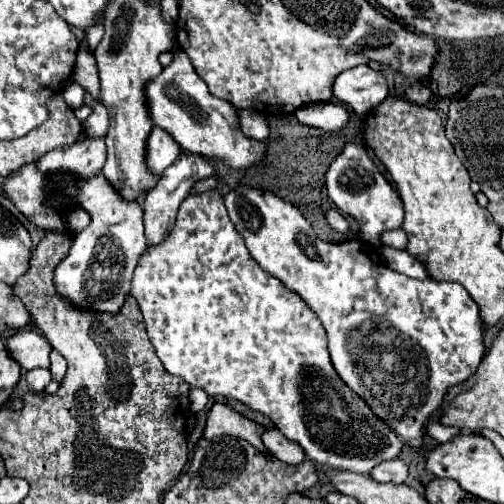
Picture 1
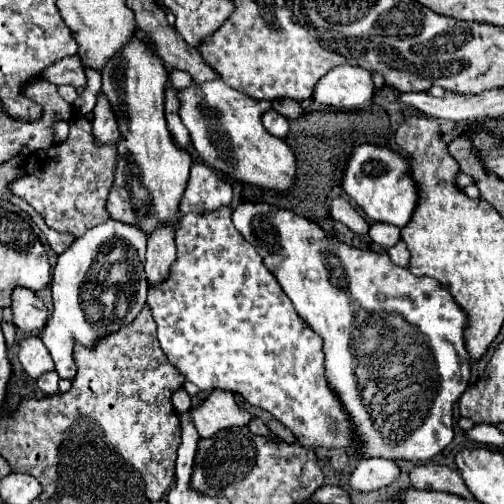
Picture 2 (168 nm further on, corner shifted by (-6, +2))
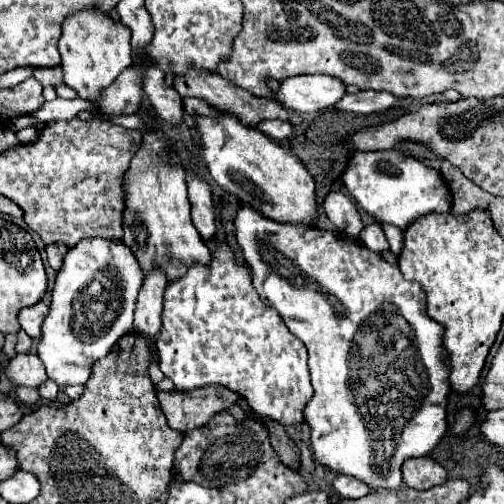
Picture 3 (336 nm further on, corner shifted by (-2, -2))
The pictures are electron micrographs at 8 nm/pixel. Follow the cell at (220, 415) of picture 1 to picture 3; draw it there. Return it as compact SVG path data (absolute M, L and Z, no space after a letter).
M204 386L190 392L158 392L160 408L168 426L176 432L204 428L216 412L226 412L236 404L238 394L224 386Z

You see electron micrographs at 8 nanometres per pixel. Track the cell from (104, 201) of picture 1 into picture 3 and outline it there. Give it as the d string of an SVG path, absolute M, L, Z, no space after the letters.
M88 238L92 242L82 242L82 244L76 244L74 248L70 248L70 252L64 256L64 268L60 268L60 272L56 274L56 284L54 284L54 290L52 290L52 302L50 302L50 312L48 312L48 322L52 318L50 324L42 324L42 338L38 342L38 358L42 360L44 368L46 368L46 374L48 378L52 378L58 386L68 386L68 384L84 384L90 376L90 368L96 360L104 358L110 348L114 346L114 342L128 334L132 330L132 320L134 320L134 306L136 306L136 296L138 296L138 290L142 286L142 272L140 272L140 264L136 264L136 258L132 256L132 252L128 252L128 246L124 246L122 242L118 240L104 240L104 238Z

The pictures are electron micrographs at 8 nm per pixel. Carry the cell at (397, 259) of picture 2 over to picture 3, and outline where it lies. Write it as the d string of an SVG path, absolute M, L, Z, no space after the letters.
M382 224L382 228L384 228L384 234L386 234L388 242L390 242L390 252L398 256L400 250L402 250L402 230L392 226L392 224Z

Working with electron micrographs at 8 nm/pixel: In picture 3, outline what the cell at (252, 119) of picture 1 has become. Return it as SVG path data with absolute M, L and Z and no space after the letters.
M262 120L258 124L258 130L262 130L266 136L270 136L272 140L280 142L280 140L286 140L290 134L292 134L292 126L284 120Z

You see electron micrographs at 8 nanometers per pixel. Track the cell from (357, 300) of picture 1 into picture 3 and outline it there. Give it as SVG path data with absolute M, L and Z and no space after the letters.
M240 208L234 220L236 226L236 240L244 252L244 258L248 266L254 270L254 288L258 290L260 298L264 300L266 306L274 308L280 312L284 324L288 330L298 336L306 348L308 348L308 364L310 364L310 376L312 376L312 386L314 386L314 398L308 402L304 408L304 418L308 426L312 428L312 452L314 458L332 468L338 474L348 474L354 476L362 482L366 482L372 490L378 488L400 488L402 484L402 464L408 458L420 458L420 456L430 456L432 450L440 444L440 440L448 432L448 422L446 422L446 406L448 406L448 394L450 394L450 364L448 364L448 352L442 346L442 336L444 336L444 326L432 320L426 314L424 308L424 288L420 284L406 280L398 266L388 264L386 260L380 258L380 254L360 246L356 240L340 238L330 230L324 228L314 228L314 226L300 226L300 224L280 224L276 220L268 220L256 210L250 208Z

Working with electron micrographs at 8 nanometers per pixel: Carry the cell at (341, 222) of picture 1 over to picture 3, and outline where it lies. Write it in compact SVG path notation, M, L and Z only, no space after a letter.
M330 192L324 200L324 212L328 220L348 238L356 240L360 230L364 228L360 214L354 206L354 202L344 192Z

